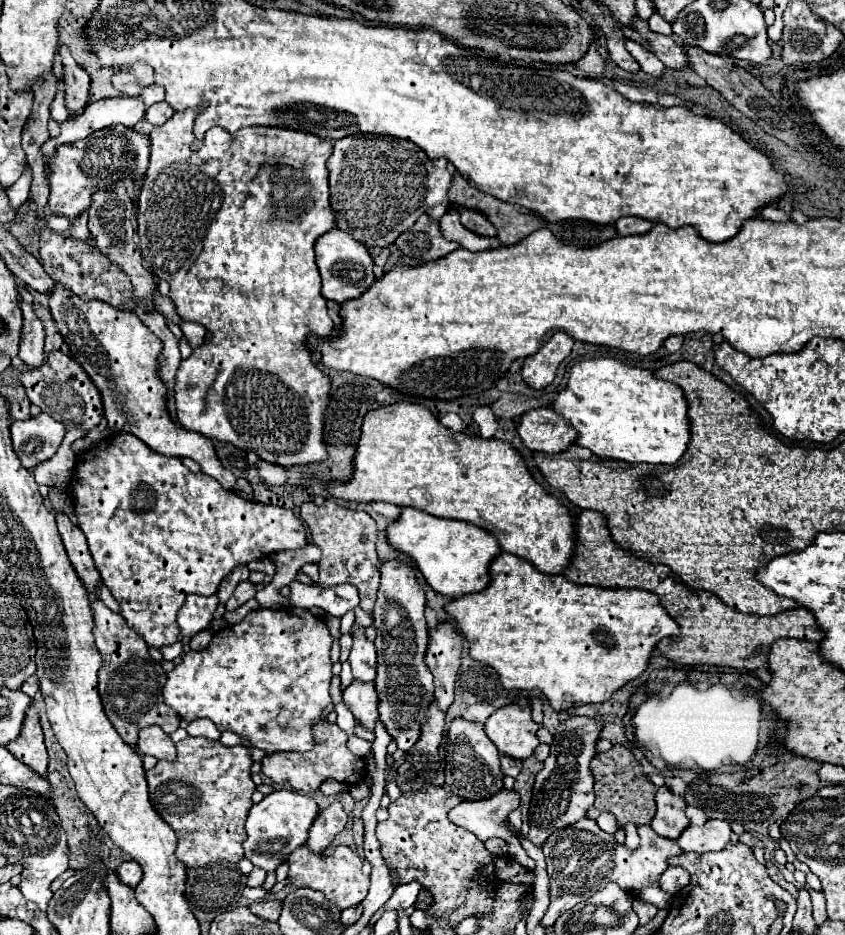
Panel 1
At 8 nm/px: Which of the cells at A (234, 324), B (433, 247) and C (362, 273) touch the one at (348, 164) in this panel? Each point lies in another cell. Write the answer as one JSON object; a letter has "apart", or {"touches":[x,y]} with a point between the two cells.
{"A":{"touches":[328,184]},"B":{"touches":[414,223]},"C":{"touches":[351,235]}}

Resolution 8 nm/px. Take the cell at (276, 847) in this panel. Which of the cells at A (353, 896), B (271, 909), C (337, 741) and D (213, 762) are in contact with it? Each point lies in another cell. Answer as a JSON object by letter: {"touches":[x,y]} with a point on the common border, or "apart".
{"A":{"touches":[294,850]},"B":"apart","C":{"touches":[298,791]},"D":{"touches":[245,830]}}

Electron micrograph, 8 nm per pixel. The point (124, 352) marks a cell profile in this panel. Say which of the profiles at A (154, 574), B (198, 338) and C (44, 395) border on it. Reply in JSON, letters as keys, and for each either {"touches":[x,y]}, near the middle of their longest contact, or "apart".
{"A":{"touches":[145,443]},"B":"apart","C":{"touches":[92,383]}}

